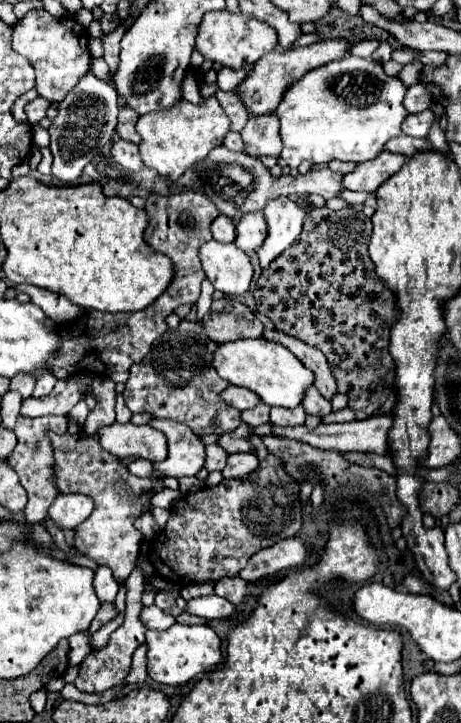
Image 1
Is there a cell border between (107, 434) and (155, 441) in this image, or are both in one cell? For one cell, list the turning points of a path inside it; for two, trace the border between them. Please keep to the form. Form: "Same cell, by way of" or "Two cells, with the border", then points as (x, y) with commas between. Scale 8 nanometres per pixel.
Same cell, by way of (131, 433)

